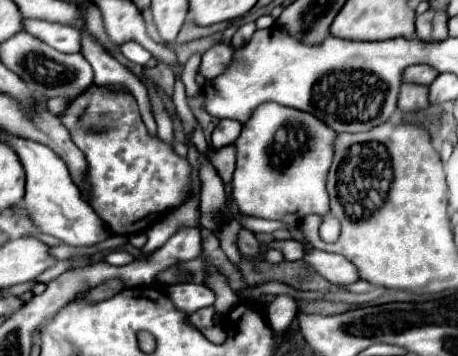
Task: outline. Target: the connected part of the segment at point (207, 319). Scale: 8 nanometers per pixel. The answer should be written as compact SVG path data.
M205 307L205 309L199 309L199 311L191 313L189 319L197 327L211 327L213 325L213 315L215 315L215 309L213 307Z

